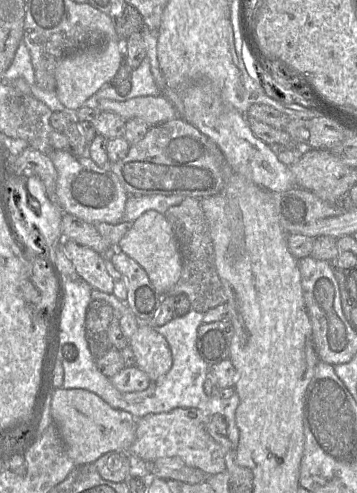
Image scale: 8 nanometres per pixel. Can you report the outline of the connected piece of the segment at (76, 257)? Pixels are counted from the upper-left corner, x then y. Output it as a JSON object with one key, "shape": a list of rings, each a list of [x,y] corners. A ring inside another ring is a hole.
{"shape":[[[65,238],[64,247],[81,279],[85,280],[93,289],[113,293],[113,279],[107,272],[103,254],[73,240],[65,240]]]}

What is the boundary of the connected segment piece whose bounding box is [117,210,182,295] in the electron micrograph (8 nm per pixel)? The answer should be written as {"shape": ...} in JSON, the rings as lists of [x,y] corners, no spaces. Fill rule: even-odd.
{"shape":[[[148,210],[138,217],[131,229],[119,241],[117,248],[134,259],[146,271],[151,283],[162,295],[178,281],[182,271],[182,256],[172,226],[164,214]]]}

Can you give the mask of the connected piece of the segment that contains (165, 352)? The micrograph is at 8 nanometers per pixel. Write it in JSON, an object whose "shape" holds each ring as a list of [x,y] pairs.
{"shape":[[[140,324],[129,339],[136,366],[150,380],[156,381],[166,375],[172,367],[172,353],[164,336],[150,324]]]}

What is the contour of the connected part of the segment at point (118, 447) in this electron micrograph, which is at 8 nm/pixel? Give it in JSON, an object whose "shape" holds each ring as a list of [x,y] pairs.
{"shape":[[[54,389],[51,416],[66,453],[76,466],[94,463],[112,451],[129,452],[135,441],[138,419],[129,412],[112,408],[98,395],[84,389]]]}

